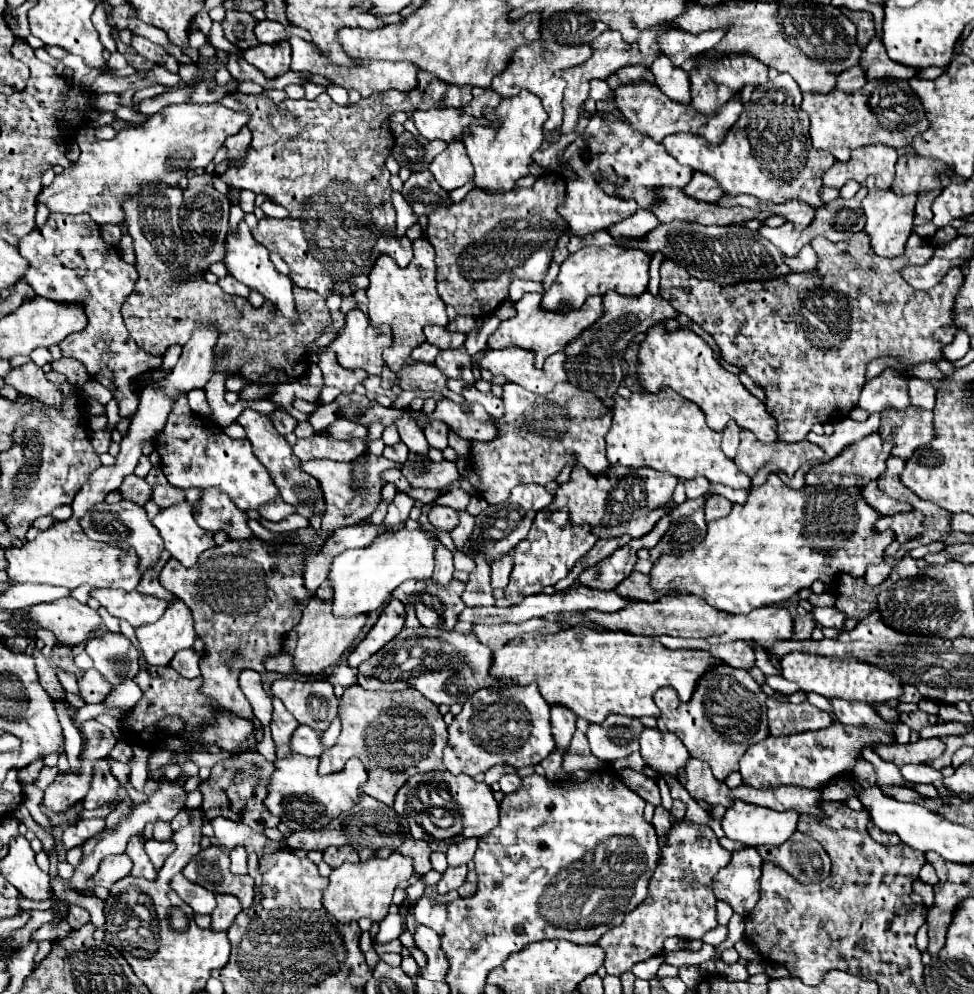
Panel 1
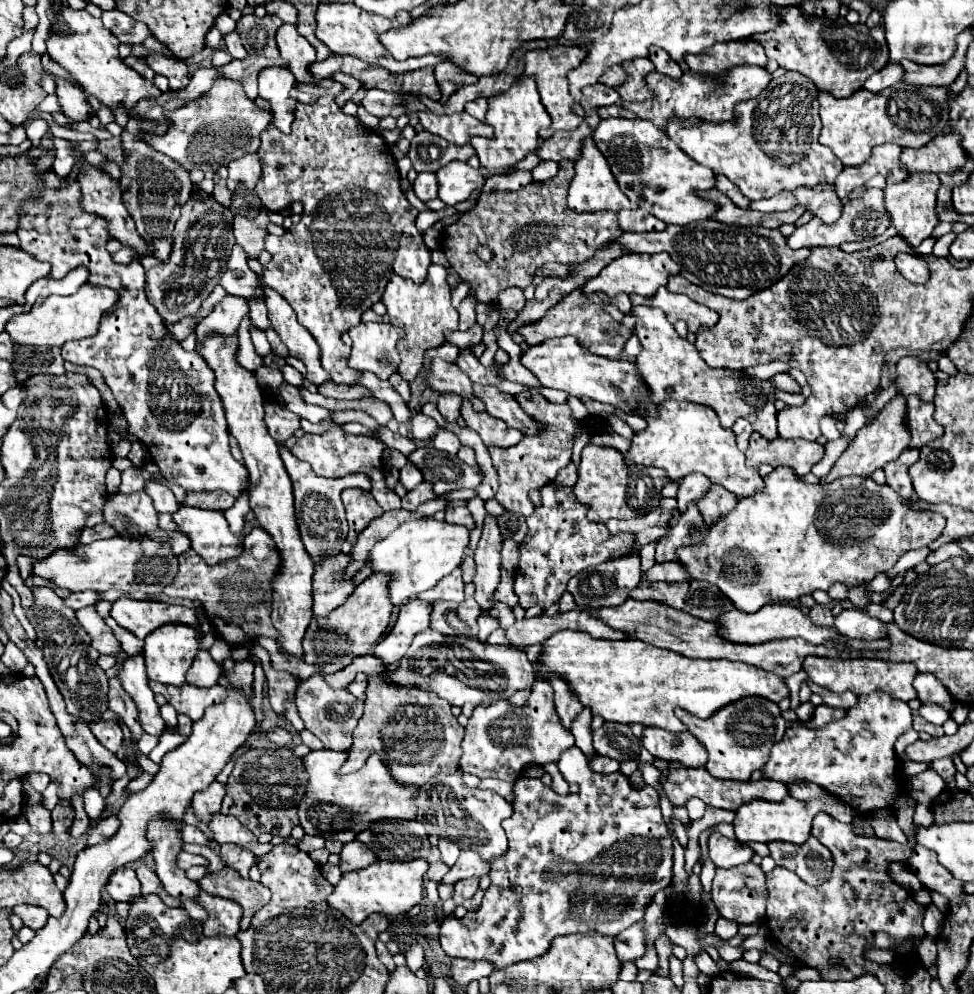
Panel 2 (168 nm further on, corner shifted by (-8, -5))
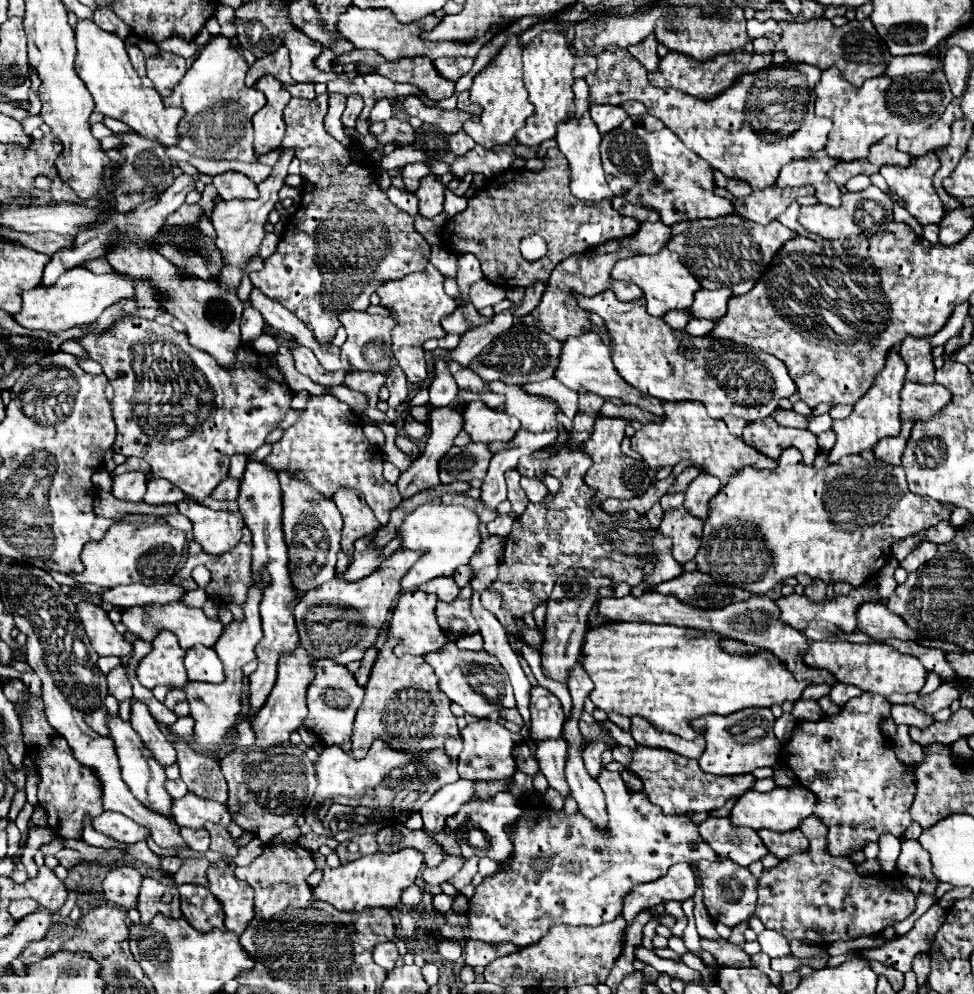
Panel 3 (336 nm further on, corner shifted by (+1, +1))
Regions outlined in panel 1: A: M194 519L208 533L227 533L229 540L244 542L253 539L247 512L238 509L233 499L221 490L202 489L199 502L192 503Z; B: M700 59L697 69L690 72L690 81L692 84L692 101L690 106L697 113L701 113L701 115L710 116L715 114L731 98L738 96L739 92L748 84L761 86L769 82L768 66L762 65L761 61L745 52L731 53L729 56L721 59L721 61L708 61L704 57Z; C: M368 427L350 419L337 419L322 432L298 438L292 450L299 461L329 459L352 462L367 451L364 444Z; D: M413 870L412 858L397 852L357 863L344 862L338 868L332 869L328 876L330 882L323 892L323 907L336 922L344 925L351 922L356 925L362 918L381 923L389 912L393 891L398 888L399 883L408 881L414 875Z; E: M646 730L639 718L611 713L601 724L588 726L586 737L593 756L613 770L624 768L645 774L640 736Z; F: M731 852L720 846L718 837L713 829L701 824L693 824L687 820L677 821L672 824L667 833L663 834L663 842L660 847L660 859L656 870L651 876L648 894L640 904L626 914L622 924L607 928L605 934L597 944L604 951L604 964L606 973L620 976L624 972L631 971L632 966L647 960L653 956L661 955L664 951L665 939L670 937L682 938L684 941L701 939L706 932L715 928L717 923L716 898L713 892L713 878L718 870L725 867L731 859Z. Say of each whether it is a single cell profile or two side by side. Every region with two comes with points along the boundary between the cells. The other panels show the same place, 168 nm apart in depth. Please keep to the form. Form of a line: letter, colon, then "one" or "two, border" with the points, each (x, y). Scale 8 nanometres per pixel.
A: one
B: one
C: two, border (317, 433), (341, 440), (353, 437), (363, 439)
D: one
E: two, border (639, 751), (633, 751), (625, 757), (616, 759), (610, 765)
F: one

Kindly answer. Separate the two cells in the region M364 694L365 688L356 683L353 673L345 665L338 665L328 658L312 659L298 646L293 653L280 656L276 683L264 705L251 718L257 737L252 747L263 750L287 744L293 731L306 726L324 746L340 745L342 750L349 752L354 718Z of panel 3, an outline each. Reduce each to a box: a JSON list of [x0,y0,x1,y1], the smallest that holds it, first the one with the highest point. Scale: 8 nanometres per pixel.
[[251,646,314,750],[303,658,365,751]]

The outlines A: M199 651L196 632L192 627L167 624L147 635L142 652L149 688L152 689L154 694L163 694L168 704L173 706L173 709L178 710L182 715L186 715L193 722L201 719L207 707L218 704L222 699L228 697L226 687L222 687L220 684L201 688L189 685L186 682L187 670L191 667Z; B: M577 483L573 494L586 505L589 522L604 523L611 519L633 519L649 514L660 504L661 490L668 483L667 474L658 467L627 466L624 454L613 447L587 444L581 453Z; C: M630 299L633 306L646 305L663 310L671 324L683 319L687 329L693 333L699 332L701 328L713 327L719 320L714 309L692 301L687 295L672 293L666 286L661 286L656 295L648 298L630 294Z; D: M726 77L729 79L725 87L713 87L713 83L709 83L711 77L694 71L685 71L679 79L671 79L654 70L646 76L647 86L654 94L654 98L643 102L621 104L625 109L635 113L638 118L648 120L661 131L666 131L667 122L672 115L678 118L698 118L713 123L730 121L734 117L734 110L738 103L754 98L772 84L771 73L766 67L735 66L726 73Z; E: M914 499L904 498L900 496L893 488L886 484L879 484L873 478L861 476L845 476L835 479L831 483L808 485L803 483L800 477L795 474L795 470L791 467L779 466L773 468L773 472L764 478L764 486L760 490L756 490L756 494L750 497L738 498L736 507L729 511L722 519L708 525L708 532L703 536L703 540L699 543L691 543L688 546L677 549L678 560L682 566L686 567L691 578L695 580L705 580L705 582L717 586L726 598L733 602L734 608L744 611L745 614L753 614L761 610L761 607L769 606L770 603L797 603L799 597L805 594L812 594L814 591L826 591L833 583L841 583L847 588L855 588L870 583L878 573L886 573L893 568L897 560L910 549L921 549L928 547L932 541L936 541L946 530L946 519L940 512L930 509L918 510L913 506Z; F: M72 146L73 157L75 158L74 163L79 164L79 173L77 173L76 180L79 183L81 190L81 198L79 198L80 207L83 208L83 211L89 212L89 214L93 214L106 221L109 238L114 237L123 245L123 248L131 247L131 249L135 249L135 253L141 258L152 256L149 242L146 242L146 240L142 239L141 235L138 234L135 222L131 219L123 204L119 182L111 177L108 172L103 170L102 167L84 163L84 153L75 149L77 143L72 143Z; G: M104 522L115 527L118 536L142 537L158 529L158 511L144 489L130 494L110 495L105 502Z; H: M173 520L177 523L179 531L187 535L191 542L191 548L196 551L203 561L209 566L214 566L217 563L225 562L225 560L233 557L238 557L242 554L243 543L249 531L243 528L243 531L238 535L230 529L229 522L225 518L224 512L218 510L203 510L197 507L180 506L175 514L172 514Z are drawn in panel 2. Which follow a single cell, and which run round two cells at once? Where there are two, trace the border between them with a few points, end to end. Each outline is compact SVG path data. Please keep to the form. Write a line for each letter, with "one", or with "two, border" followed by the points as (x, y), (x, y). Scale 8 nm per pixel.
A: two, border (149, 681), (158, 681), (175, 686), (180, 686), (186, 682)
B: one
C: one
D: one
E: one
F: one
G: one
H: one

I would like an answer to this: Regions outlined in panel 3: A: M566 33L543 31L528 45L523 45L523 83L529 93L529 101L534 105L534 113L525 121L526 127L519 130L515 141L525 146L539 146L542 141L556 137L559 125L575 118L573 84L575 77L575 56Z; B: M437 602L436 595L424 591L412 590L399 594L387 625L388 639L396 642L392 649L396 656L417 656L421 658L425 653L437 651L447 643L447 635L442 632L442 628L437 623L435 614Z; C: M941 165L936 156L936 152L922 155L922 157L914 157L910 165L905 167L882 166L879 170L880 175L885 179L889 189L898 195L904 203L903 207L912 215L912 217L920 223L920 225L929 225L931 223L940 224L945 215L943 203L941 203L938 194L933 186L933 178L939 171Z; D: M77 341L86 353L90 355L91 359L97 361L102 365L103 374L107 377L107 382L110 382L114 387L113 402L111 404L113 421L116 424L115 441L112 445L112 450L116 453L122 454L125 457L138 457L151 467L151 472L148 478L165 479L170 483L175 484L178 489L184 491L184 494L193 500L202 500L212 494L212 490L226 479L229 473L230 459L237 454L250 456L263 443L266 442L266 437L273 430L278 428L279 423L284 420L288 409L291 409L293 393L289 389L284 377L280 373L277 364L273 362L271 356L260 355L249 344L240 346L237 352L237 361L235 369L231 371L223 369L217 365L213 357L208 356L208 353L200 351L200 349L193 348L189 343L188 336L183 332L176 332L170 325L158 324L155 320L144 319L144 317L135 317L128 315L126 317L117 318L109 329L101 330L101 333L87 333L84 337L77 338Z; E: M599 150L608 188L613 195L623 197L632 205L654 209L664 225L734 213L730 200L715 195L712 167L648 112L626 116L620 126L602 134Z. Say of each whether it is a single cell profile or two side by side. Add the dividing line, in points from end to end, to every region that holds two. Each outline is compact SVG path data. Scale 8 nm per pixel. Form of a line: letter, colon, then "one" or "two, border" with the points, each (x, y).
A: one
B: one
C: one
D: one
E: one

